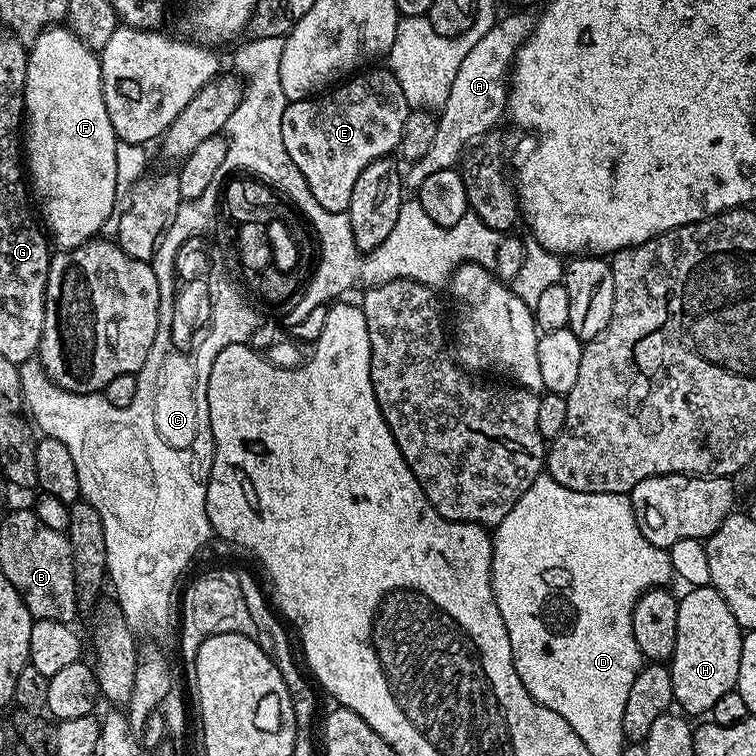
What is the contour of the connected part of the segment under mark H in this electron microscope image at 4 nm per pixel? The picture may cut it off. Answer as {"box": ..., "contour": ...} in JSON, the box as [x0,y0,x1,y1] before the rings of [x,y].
{"box":[670,587,744,717],"contour":[[[689,587],[687,591],[678,600],[678,638],[670,661],[670,671],[675,707],[692,717],[700,716],[703,712],[704,715],[711,713],[714,702],[718,702],[722,694],[735,689],[744,632],[738,626],[734,614],[730,614],[726,598],[722,598],[716,588]]]}

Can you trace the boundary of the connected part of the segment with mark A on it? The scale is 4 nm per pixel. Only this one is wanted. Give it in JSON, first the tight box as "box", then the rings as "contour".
{"box":[406,12,533,189],"contour":[[[516,12],[513,16],[501,19],[475,44],[466,54],[462,66],[458,66],[458,75],[450,85],[450,98],[446,98],[436,125],[438,134],[434,134],[434,146],[422,154],[418,162],[410,165],[406,172],[406,184],[409,189],[419,188],[429,174],[437,170],[456,168],[466,149],[477,140],[489,135],[492,128],[505,115],[508,107],[508,90],[510,87],[510,69],[516,58],[516,49],[523,46],[528,35],[532,33],[533,13]]]}

